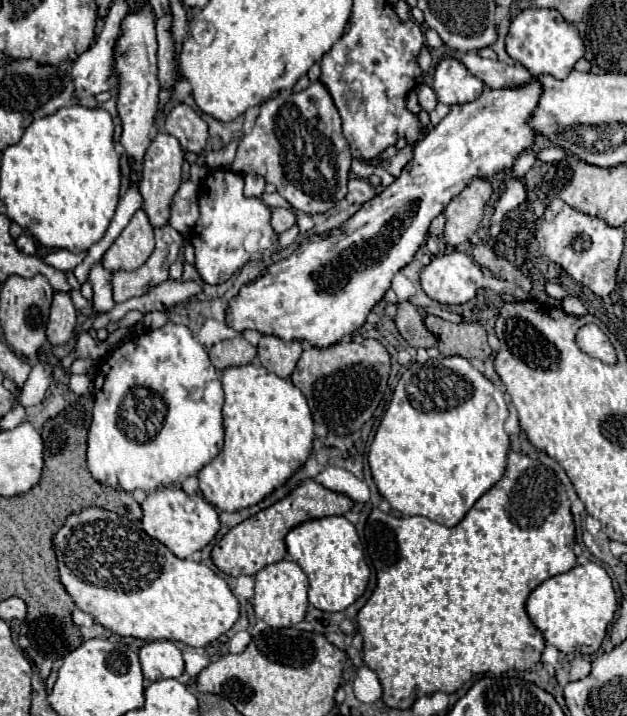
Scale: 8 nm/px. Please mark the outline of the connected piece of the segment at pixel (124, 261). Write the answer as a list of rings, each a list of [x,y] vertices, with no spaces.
[[[138,210],[130,224],[122,230],[116,242],[108,248],[102,258],[102,266],[114,270],[136,270],[140,268],[154,250],[154,228],[144,210]]]

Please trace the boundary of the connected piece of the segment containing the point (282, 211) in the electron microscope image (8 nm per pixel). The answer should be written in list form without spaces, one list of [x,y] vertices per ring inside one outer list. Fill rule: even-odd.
[[[272,208],[272,228],[282,234],[296,224],[296,214],[288,208]]]

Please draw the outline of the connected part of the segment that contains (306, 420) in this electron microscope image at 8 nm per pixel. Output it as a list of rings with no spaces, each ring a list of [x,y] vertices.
[[[236,366],[222,374],[226,426],[224,448],[198,472],[202,496],[224,512],[254,506],[284,486],[290,476],[306,464],[314,444],[314,420],[304,394],[264,366]]]

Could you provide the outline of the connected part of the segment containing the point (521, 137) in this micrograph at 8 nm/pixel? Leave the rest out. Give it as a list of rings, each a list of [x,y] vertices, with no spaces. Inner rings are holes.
[[[532,82],[522,88],[484,88],[480,98],[452,106],[450,114],[416,144],[414,158],[384,192],[370,202],[364,202],[342,228],[336,228],[320,238],[312,238],[304,248],[300,244],[292,256],[272,264],[262,278],[244,286],[230,302],[226,324],[238,332],[256,328],[262,334],[274,334],[282,340],[306,340],[312,346],[330,346],[342,336],[358,330],[366,322],[368,312],[390,290],[394,274],[412,262],[426,238],[430,222],[446,208],[446,204],[458,196],[472,178],[488,178],[504,168],[512,168],[516,156],[534,144],[534,132],[528,128],[526,120],[536,108],[538,98],[540,84]]]

